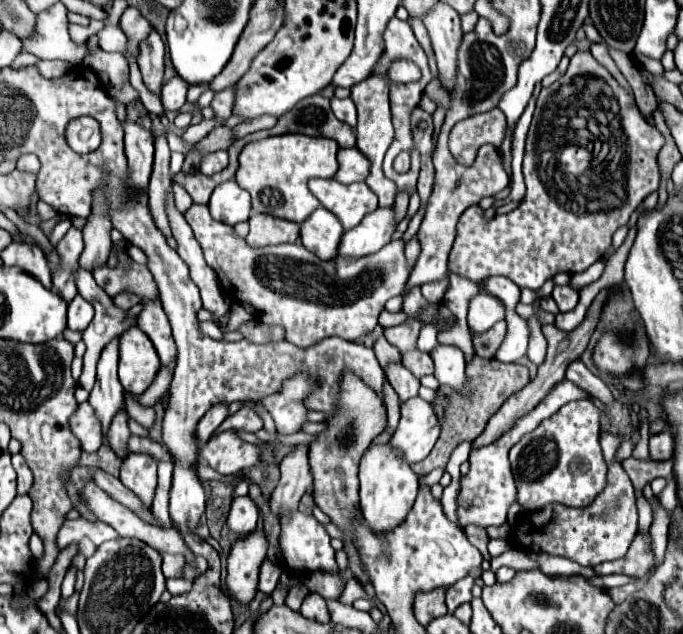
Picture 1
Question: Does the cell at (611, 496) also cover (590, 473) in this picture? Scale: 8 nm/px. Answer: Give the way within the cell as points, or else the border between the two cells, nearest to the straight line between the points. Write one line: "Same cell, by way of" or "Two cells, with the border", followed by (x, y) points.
Two cells, with the border (523, 514), (538, 512), (548, 505), (589, 507), (593, 503), (593, 500), (605, 489), (606, 475), (608, 473), (608, 466), (600, 446), (602, 432)

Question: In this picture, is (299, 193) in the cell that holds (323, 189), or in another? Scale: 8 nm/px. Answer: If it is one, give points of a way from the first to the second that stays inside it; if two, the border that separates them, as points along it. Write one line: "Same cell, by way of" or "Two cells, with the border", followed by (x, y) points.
Two cells, with the border (322, 207), (321, 202), (309, 190), (309, 180), (313, 178), (329, 179), (334, 177)

